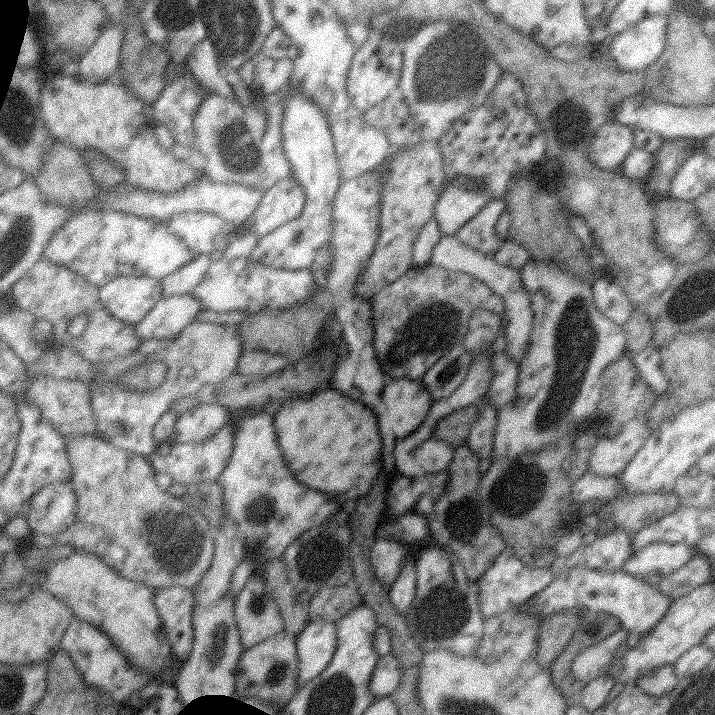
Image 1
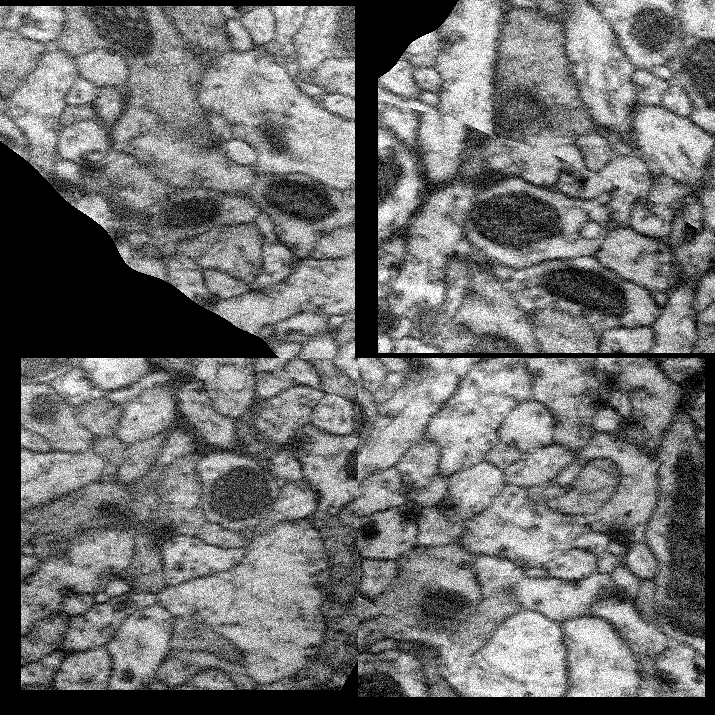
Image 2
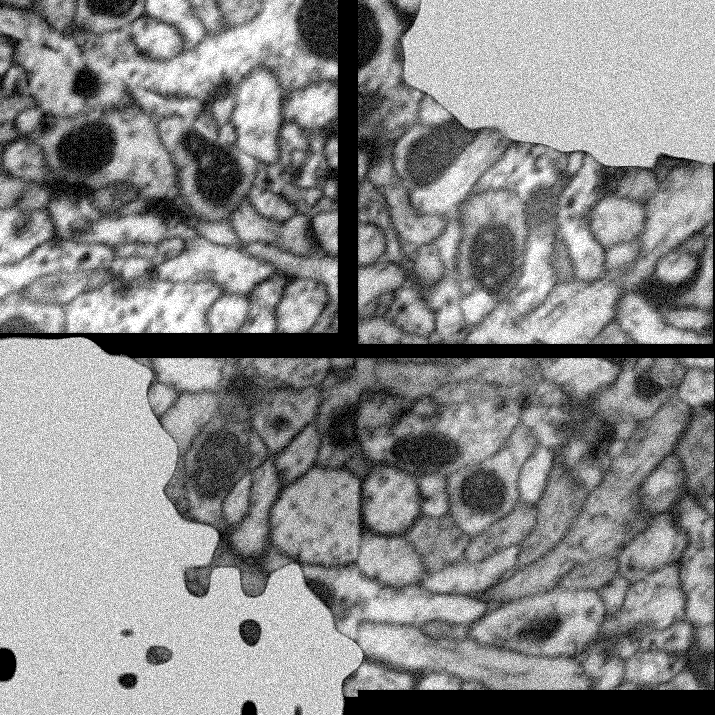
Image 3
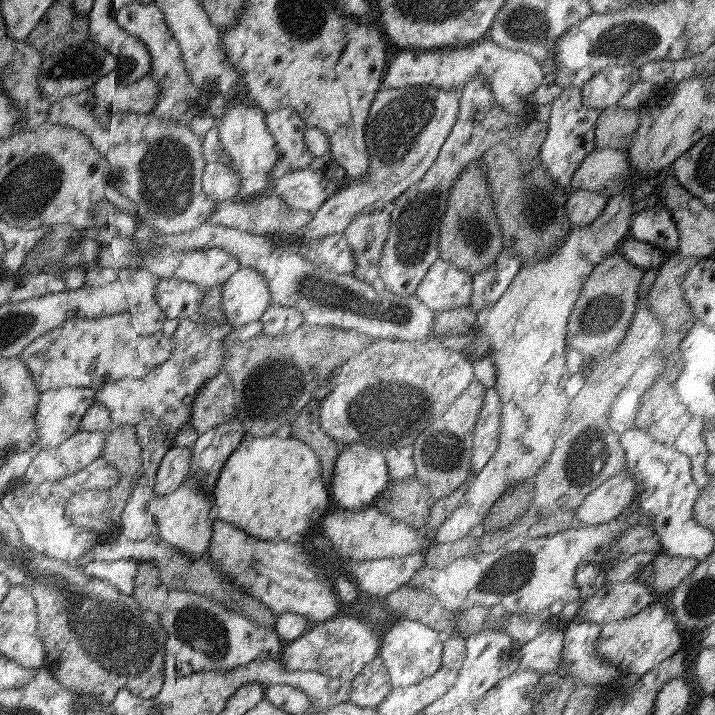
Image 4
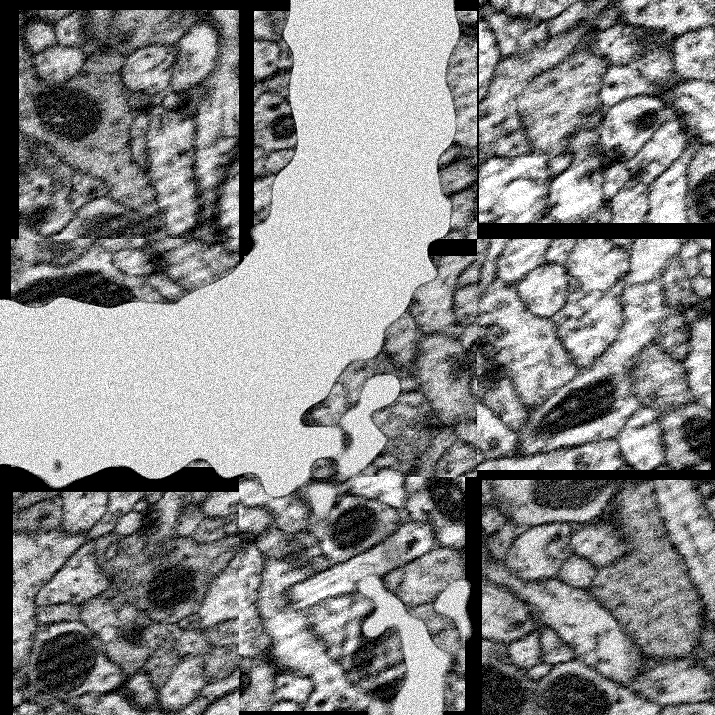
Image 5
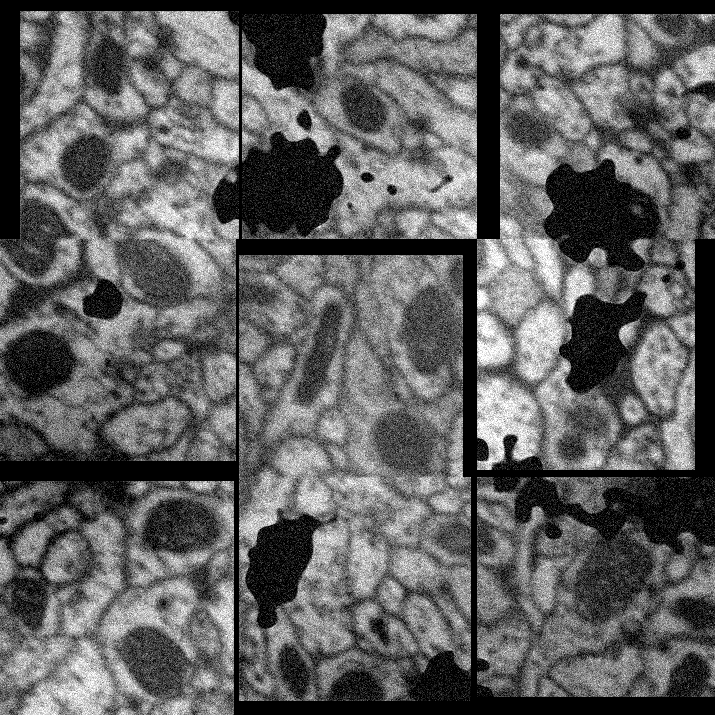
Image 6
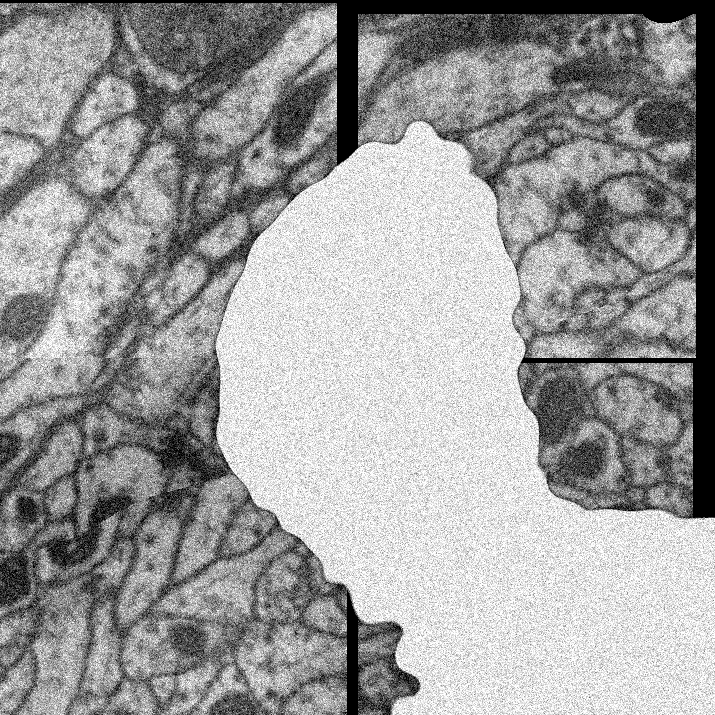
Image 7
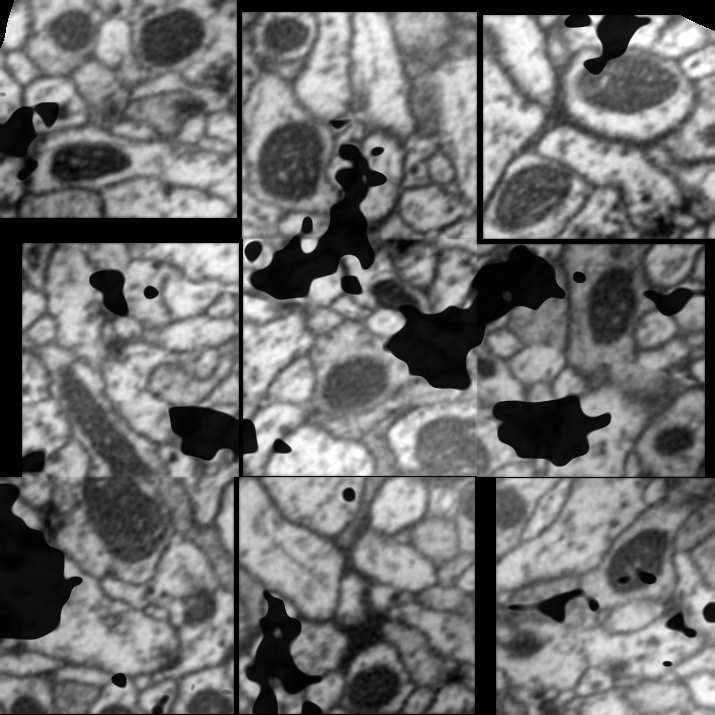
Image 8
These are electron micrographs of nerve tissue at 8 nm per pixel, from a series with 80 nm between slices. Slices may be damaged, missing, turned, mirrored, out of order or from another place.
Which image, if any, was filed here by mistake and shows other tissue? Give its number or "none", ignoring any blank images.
7

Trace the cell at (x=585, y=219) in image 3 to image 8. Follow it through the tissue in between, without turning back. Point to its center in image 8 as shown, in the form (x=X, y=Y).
(x=671, y=260)

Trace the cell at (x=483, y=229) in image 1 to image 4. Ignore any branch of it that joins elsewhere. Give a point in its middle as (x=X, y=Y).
(x=445, y=288)

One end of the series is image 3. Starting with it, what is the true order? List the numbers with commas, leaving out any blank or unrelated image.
3, 6, 4, 8, 2, 5, 1

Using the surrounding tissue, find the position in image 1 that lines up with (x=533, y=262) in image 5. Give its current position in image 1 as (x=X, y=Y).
(x=152, y=312)

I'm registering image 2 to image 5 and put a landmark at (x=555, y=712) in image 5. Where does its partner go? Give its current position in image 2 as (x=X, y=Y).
(x=673, y=34)

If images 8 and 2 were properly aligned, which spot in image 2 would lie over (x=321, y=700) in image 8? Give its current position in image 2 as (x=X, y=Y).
(x=290, y=472)

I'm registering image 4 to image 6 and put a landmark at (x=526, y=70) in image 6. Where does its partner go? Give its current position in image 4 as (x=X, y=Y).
(x=647, y=457)

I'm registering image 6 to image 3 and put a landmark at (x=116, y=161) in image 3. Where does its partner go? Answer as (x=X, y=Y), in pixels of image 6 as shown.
(x=164, y=630)

